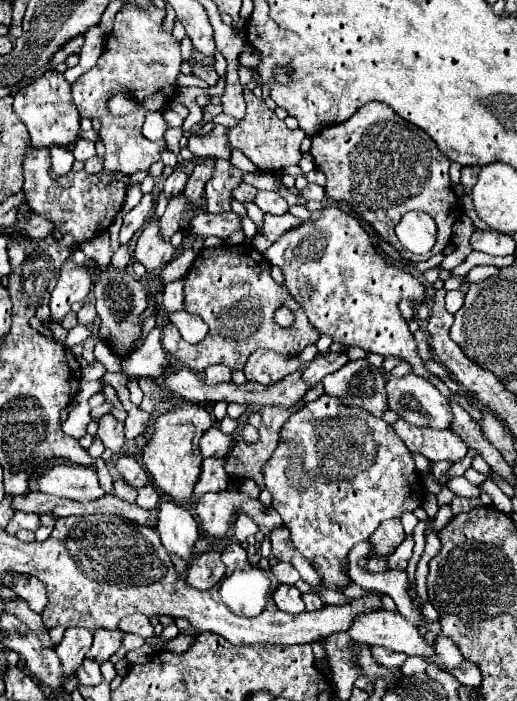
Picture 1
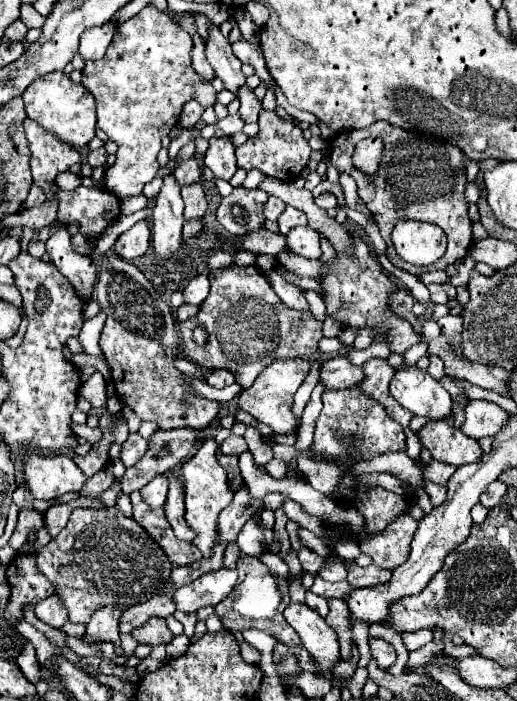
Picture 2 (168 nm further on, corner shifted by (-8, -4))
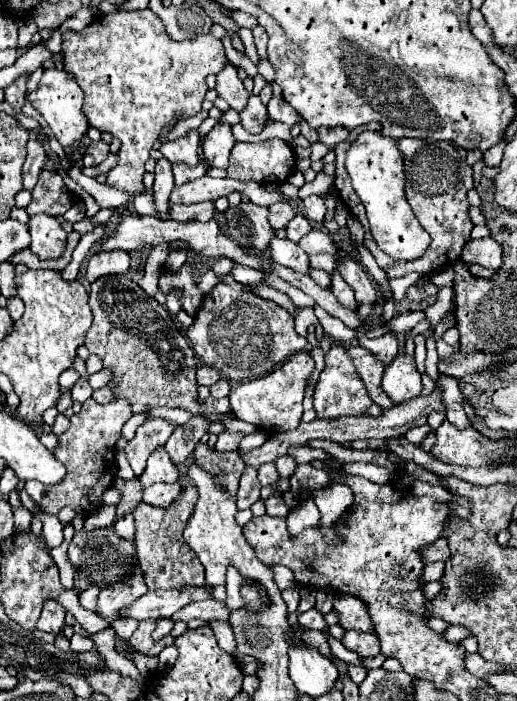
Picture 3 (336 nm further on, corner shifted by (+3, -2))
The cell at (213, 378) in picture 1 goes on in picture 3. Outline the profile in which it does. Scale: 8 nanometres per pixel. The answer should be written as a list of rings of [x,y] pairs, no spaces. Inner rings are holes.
[[[201,365],[201,367],[197,369],[197,383],[199,383],[199,385],[209,387],[209,385],[213,385],[213,383],[217,383],[217,381],[219,381],[219,373],[217,373],[213,367]]]

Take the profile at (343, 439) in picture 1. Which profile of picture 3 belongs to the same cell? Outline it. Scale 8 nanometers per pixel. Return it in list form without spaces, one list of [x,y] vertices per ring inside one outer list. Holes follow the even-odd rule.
[[[333,343],[329,353],[325,355],[325,369],[319,375],[319,381],[315,385],[313,403],[317,409],[317,417],[323,419],[337,419],[345,415],[361,415],[373,401],[369,399],[369,393],[365,391],[365,385],[361,383],[361,377],[357,375],[357,369],[353,367],[353,361],[347,355],[345,345]]]

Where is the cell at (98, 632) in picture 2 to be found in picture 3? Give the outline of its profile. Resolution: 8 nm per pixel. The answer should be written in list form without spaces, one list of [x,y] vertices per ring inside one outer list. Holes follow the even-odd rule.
[[[133,563],[133,571],[125,575],[123,583],[113,583],[113,587],[105,587],[99,593],[97,609],[103,619],[115,619],[119,617],[119,609],[133,603],[137,597],[147,593],[147,585],[143,581],[139,563]]]

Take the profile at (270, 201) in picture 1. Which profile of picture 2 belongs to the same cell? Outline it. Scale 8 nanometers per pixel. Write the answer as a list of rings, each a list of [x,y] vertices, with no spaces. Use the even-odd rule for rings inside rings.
[[[286,205],[286,209],[282,211],[282,215],[278,217],[278,227],[280,227],[280,233],[286,235],[292,227],[296,225],[306,225],[306,217],[304,217],[304,211],[300,209],[294,209],[290,205]]]

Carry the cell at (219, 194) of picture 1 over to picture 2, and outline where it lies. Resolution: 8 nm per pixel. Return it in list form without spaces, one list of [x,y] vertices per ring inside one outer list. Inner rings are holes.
[[[234,187],[228,197],[222,197],[220,207],[216,209],[216,219],[234,237],[248,233],[250,229],[260,229],[264,223],[262,205],[266,197],[268,195],[264,195],[258,187]]]

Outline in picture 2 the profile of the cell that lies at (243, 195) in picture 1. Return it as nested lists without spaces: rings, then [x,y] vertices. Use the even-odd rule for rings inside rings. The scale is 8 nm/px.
[[[268,197],[268,201],[264,203],[264,217],[276,221],[278,215],[282,213],[282,209],[284,209],[284,203],[282,203],[280,199],[276,199],[276,197]]]

